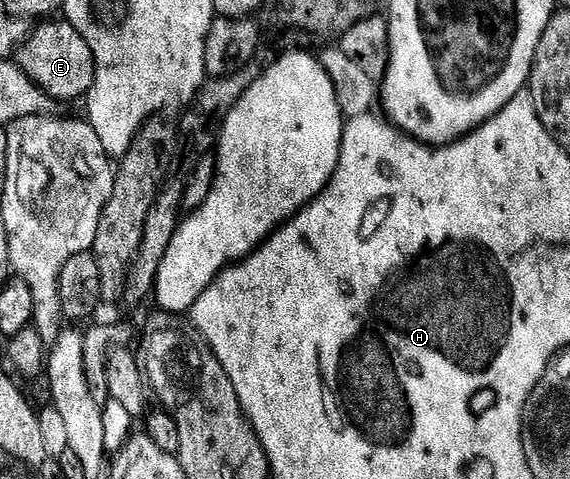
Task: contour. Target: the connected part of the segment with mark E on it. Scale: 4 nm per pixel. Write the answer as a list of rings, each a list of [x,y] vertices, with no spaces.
[[[55,19],[40,23],[43,25],[40,28],[38,25],[19,47],[18,66],[42,92],[48,92],[57,101],[86,97],[87,91],[93,86],[95,59],[85,38],[81,38],[81,34],[77,34],[77,30],[66,19]]]

